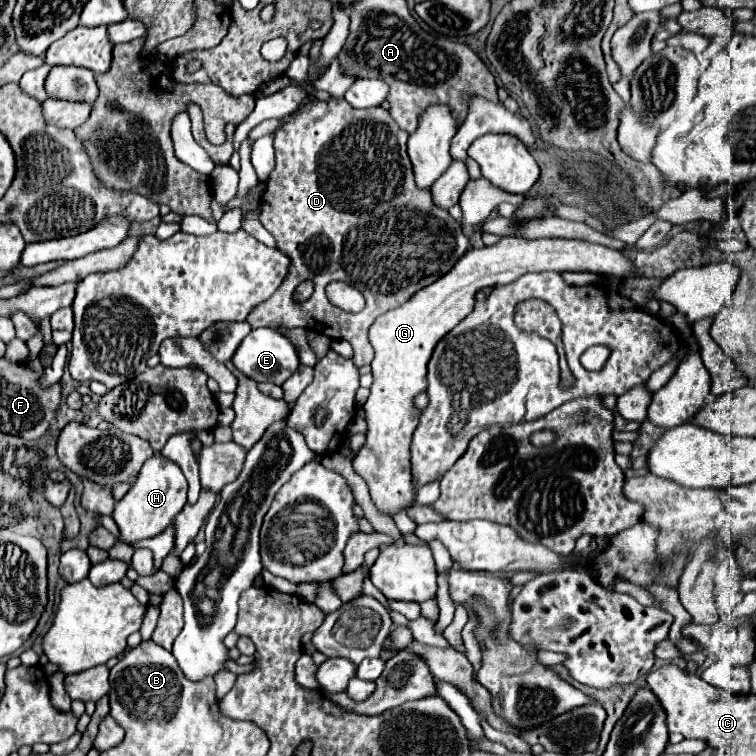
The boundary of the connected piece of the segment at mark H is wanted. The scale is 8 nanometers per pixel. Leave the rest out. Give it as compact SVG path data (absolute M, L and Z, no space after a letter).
M152 456L148 462L144 462L136 484L126 492L126 496L116 504L112 512L112 518L120 530L118 542L132 546L140 540L162 534L186 504L186 490L188 490L186 478L172 460L164 456Z

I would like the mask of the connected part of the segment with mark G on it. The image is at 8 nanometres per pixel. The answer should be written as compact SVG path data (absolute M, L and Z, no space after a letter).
M506 236L494 246L484 246L480 250L470 248L456 266L444 274L434 284L416 292L406 304L394 308L376 318L370 326L370 342L376 352L372 360L374 384L370 396L364 404L368 436L366 444L358 450L352 466L360 474L368 488L374 506L392 516L402 508L410 508L416 500L416 484L412 478L410 444L412 434L418 426L420 410L414 408L412 396L424 392L426 388L426 364L438 340L448 334L464 316L474 308L474 294L486 286L500 286L518 280L526 272L566 272L566 270L588 270L598 274L614 274L620 278L630 278L634 266L620 250L606 246L582 242L582 240L562 240L562 238L516 238Z

